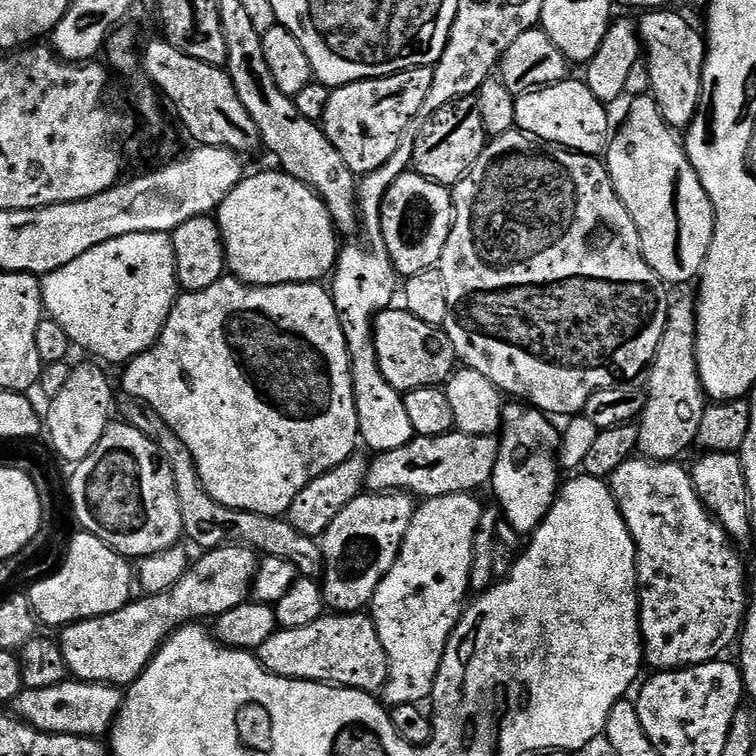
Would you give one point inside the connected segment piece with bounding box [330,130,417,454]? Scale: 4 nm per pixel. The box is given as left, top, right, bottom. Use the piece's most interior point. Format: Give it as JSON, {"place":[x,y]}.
{"place":[363,284]}

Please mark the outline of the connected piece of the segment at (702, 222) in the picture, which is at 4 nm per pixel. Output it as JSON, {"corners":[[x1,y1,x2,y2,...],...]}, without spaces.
{"corners":[[649,95,633,96,628,108,628,117,620,129,608,141,606,149,606,167,614,182,614,190,618,198,622,198,622,206,630,210,630,218,634,218,634,226,638,226,640,249,646,262,660,275,665,285,688,284,697,279,706,262,706,254,710,250,710,242,714,234,714,210,694,166,688,161,688,153,678,139,677,133,660,113,656,99]]}

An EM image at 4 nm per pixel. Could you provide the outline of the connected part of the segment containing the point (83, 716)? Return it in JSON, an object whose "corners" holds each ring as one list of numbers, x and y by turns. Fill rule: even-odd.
{"corners":[[69,678,58,686,48,686,46,690,25,688,16,695,14,712,25,724,40,732,100,738,103,732,104,735,111,733,124,698,125,693,117,685,88,684,85,680]]}

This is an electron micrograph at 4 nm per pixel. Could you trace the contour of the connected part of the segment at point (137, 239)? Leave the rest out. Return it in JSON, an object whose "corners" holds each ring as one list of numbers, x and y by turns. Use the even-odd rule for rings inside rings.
{"corners":[[166,232,126,234,122,238,102,242,102,246,86,250,86,254,74,258,74,262,66,262,66,266,49,272,40,280,40,289,45,313,58,322,62,330,66,330,77,349,100,352,105,365,123,366,155,346,170,310,176,305,178,285,171,235]]}

